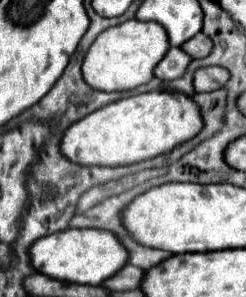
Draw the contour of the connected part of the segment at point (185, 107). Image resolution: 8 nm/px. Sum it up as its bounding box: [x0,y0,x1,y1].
[61,90,203,166]

